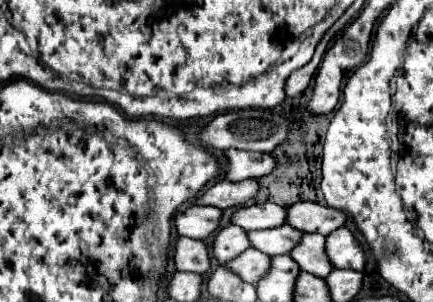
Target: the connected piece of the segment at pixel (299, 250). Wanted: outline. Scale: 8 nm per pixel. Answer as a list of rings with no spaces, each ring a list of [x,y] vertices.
[[[304,234],[302,240],[294,246],[294,250],[290,250],[290,256],[294,256],[294,262],[300,270],[314,276],[326,278],[332,270],[324,254],[324,236],[320,234]]]

